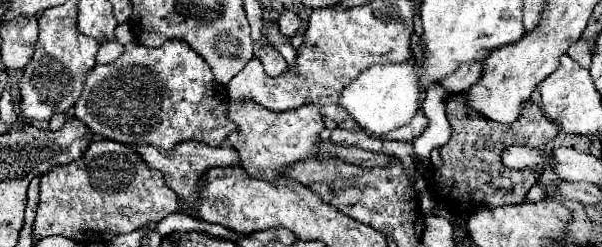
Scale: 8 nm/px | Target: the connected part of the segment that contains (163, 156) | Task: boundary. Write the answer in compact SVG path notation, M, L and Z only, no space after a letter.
M185 141L185 143L179 143L175 145L171 151L163 151L159 147L151 147L151 145L143 145L143 147L135 147L133 149L141 155L143 161L147 161L147 167L149 169L157 169L163 173L165 177L165 183L183 199L187 201L189 205L195 205L199 199L199 183L201 183L201 177L207 169L211 167L229 167L229 165L235 165L239 163L239 155L231 149L231 147L209 147L209 145L203 145L199 141Z

